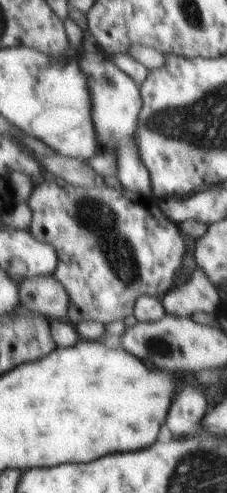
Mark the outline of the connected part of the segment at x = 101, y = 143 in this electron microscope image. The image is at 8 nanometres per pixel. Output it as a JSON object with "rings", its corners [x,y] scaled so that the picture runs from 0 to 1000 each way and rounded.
{"rings":[[[445,105],[366,108],[366,112],[352,124],[361,122],[361,144],[392,158],[392,183],[410,207],[405,252],[427,272],[432,308],[467,302],[511,310],[515,337],[502,355],[542,383],[665,400],[656,349],[626,333],[595,290],[608,223],[617,223],[608,174],[546,144],[520,142],[493,126],[480,126]]]}

